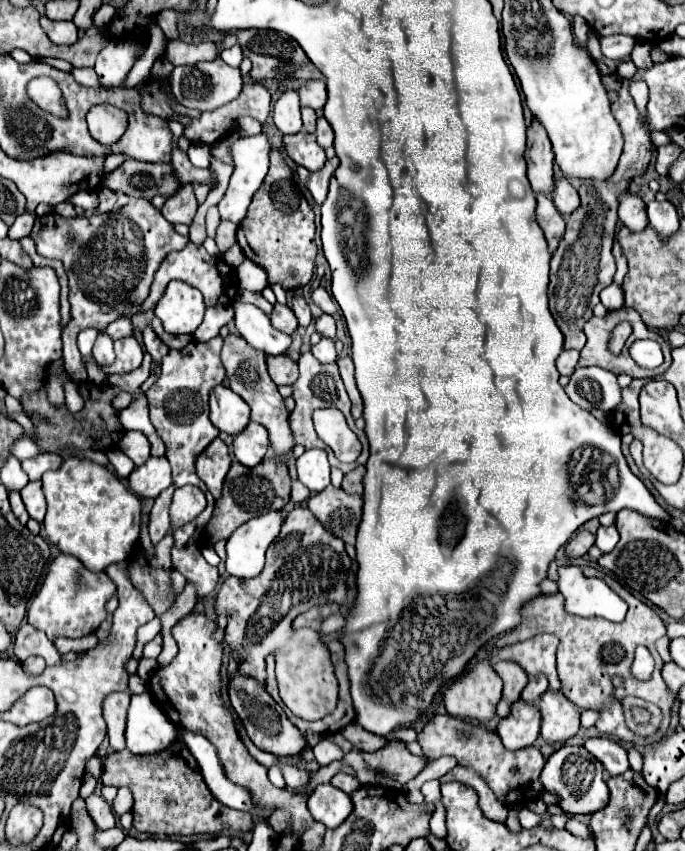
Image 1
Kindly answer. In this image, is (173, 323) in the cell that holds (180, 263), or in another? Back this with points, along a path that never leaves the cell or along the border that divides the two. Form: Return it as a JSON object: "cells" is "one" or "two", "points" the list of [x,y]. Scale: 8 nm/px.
{"cells":"two","points":[[155,309],[157,302],[165,295],[169,282],[173,280],[181,280],[181,282],[186,282],[197,288],[198,291],[201,291],[206,307]]}

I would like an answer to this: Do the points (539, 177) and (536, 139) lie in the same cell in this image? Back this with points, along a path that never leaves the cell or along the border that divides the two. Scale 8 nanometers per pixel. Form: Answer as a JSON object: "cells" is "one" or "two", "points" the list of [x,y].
{"cells":"one","points":[[538,158]]}

